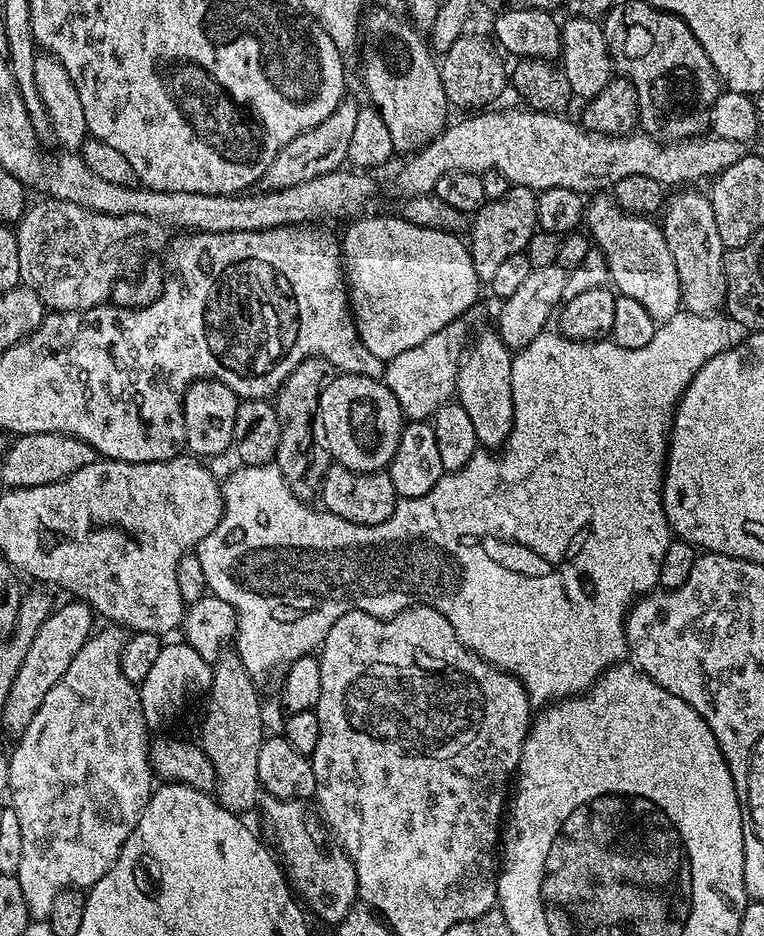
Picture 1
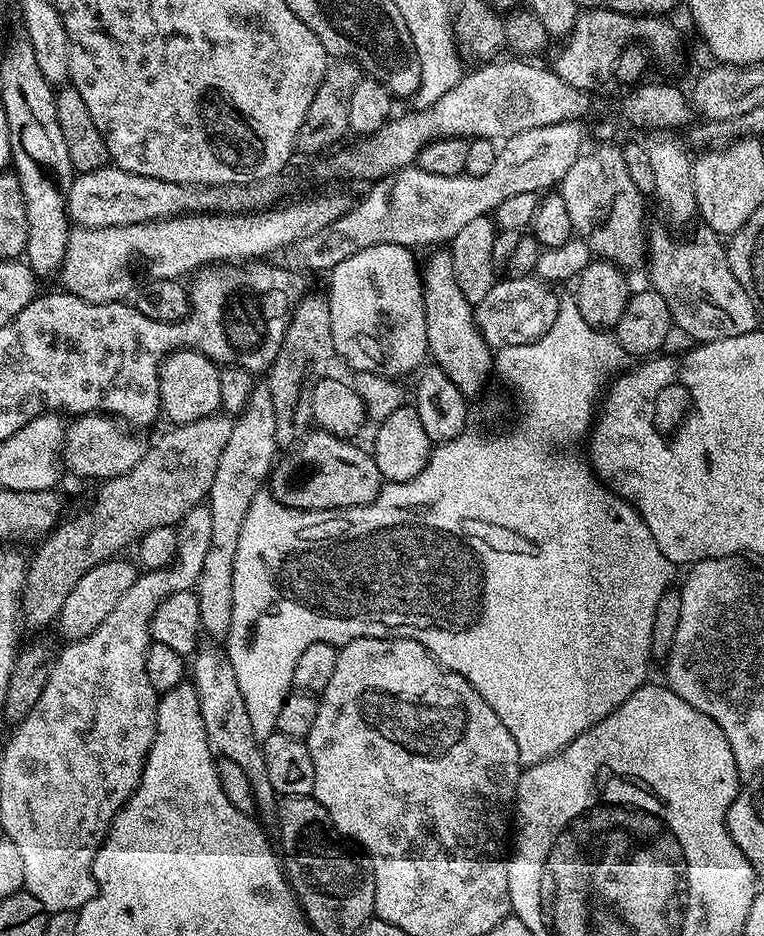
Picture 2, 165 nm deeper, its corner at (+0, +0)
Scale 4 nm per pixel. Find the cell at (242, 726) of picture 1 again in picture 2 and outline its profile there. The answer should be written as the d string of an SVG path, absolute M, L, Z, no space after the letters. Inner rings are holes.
M256 386L248 393L244 409L235 417L230 430L230 442L218 458L218 470L206 497L210 510L210 547L202 562L202 574L194 589L198 598L200 626L212 636L227 637L230 614L234 612L234 558L238 554L238 534L250 510L250 502L265 487L278 460L276 443L276 411L266 386Z

